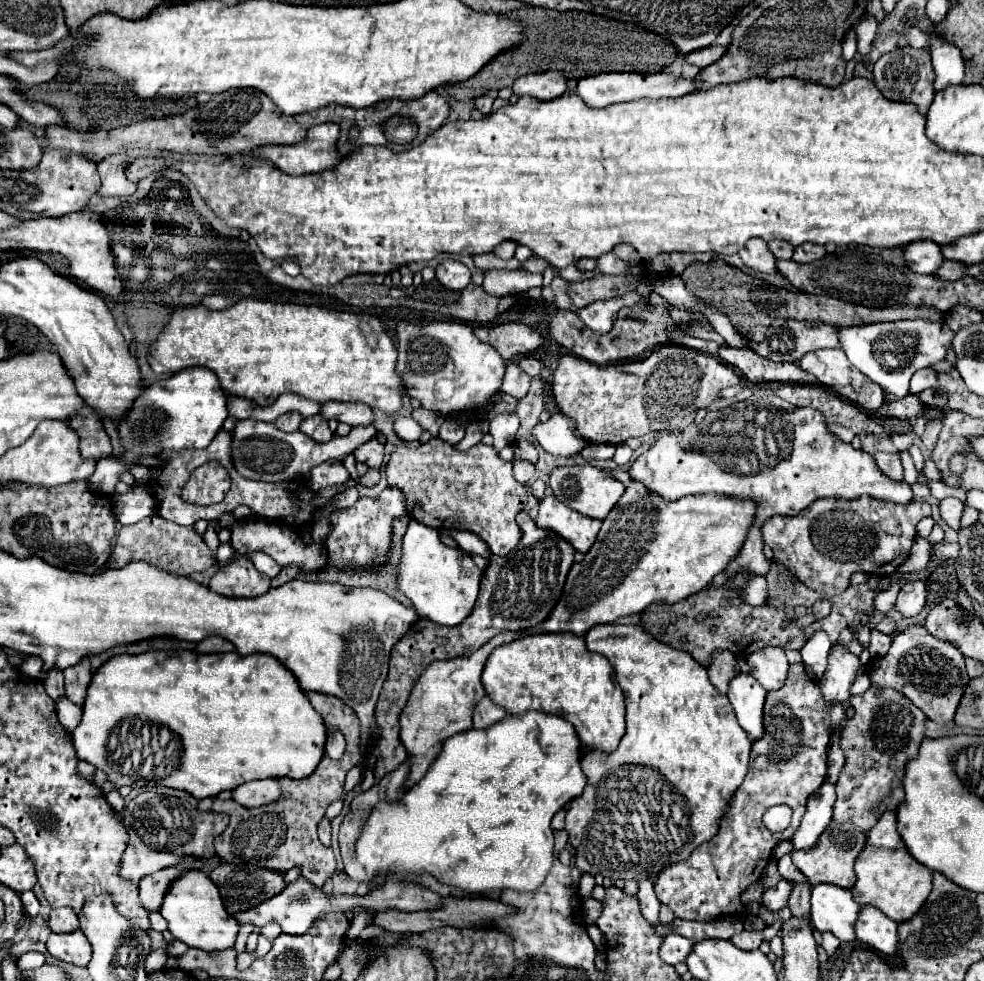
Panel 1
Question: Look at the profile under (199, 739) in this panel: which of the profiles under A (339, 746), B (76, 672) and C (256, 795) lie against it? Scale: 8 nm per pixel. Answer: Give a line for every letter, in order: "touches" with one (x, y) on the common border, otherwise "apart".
A: touches (324, 743)
B: touches (87, 689)
C: touches (253, 780)

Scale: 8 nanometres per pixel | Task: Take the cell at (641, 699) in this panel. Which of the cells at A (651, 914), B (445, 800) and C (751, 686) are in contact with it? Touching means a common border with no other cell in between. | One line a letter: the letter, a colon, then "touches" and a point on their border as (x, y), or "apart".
A: touches (646, 878)
B: touches (585, 784)
C: touches (737, 718)

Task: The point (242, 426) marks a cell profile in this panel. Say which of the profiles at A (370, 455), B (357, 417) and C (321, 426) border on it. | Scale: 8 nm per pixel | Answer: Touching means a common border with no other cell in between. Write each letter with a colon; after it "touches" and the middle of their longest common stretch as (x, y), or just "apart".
A: touches (363, 443)
B: touches (362, 425)
C: touches (314, 439)

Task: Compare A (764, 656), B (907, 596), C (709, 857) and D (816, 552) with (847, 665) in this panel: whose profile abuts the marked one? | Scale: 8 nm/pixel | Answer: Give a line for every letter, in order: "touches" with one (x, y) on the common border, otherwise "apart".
A: apart
B: apart
C: touches (824, 697)
D: apart

